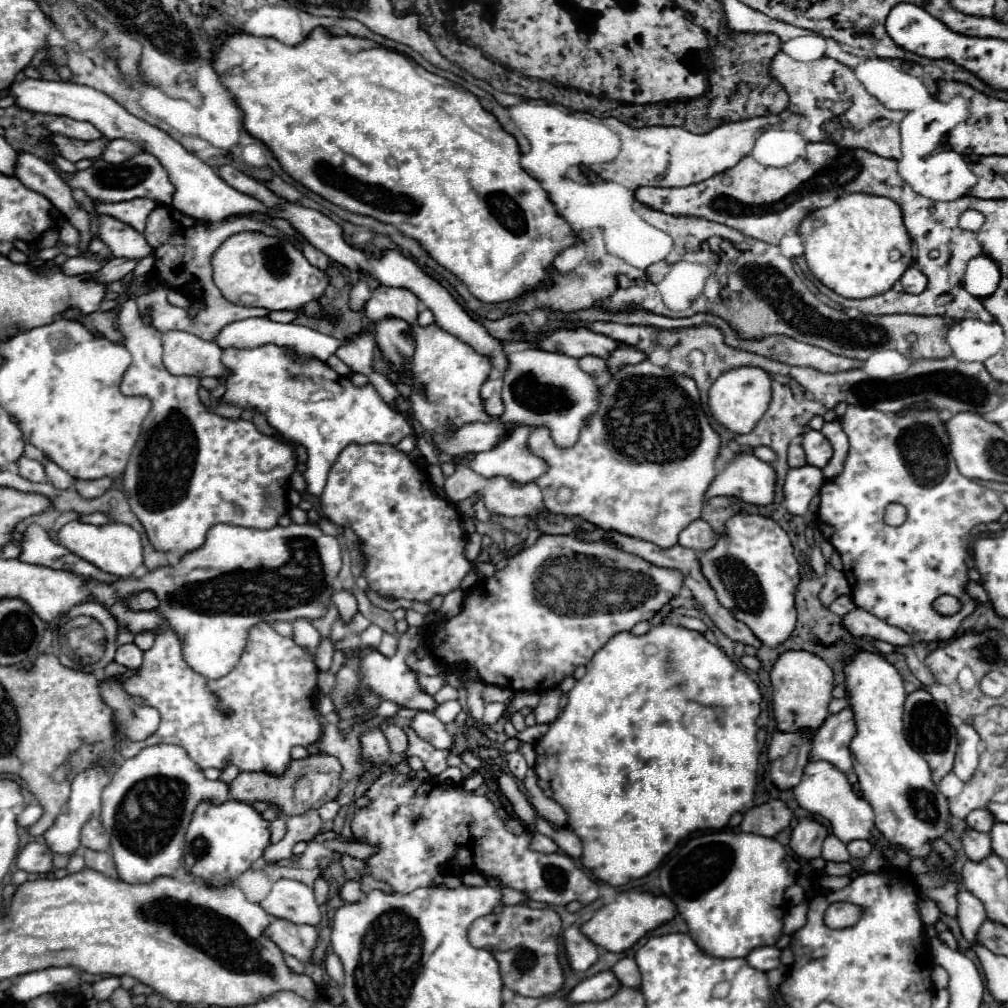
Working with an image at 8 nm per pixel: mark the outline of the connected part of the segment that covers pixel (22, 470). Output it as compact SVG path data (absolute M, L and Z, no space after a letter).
M25 455L21 459L17 459L17 469L19 469L19 475L29 481L47 481L43 465L39 461L27 459Z

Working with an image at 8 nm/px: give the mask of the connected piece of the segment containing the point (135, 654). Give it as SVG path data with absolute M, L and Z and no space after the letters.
M135 643L119 645L117 653L115 653L115 661L119 665L125 665L127 669L139 669L141 667L141 657L143 657L143 651Z

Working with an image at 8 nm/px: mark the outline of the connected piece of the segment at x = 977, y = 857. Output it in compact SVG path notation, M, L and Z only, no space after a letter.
M967 827L965 833L961 835L961 841L963 841L963 849L971 861L983 861L993 853L989 833L979 833L979 831L973 831L971 827Z

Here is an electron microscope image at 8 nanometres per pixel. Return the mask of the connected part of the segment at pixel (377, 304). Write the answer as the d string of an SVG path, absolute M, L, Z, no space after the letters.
M379 285L373 291L371 301L365 305L365 315L377 323L387 317L397 317L415 325L419 313L419 299L409 289L393 289Z

